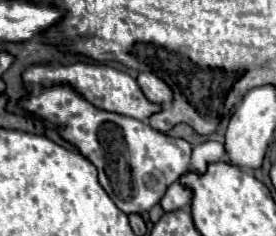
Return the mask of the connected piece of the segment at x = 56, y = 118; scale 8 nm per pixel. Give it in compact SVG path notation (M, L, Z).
M67 83L41 87L39 93L21 97L19 105L23 111L59 125L61 137L97 167L101 187L127 215L141 215L157 205L167 187L185 175L189 167L191 145L185 139L159 133L139 119L97 109Z

